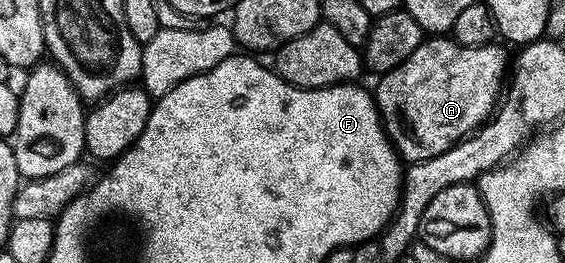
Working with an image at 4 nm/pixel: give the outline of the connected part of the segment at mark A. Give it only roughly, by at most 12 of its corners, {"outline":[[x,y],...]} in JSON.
{"outline":[[423,40],[381,74],[403,162],[448,151],[493,114],[498,43]]}

